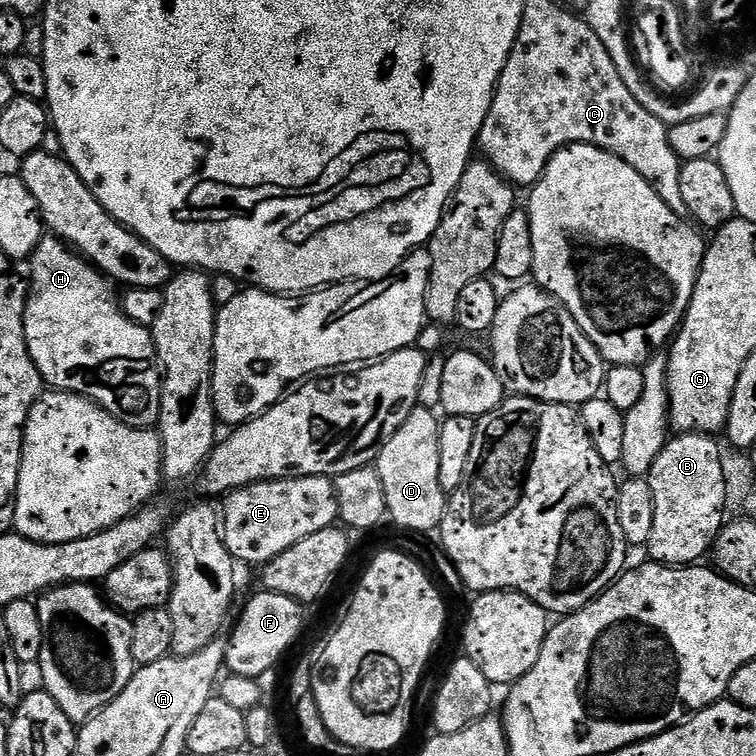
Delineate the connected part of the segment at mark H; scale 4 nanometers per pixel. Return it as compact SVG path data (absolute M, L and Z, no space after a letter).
M51 234L45 235L44 239L41 240L34 254L30 257L31 264L30 295L27 309L24 311L24 337L28 342L28 349L30 350L32 361L38 366L45 385L52 390L74 392L78 396L86 396L89 400L100 405L100 407L105 408L114 418L118 418L135 428L155 429L160 423L162 394L164 393L164 374L160 357L156 354L156 343L154 342L151 331L141 326L137 320L133 320L122 307L121 297L120 300L116 297L116 291L118 291L117 285L109 280L103 272L99 272L92 264L92 261L84 259L79 252L69 248L63 240Z

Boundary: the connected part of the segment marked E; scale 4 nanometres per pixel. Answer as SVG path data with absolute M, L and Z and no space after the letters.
M294 476L291 480L263 480L227 493L225 500L228 501L222 504L224 544L241 565L263 566L270 563L274 558L278 558L278 554L282 554L282 550L290 550L294 542L310 538L310 534L318 534L318 530L333 527L340 515L336 485L327 476Z

